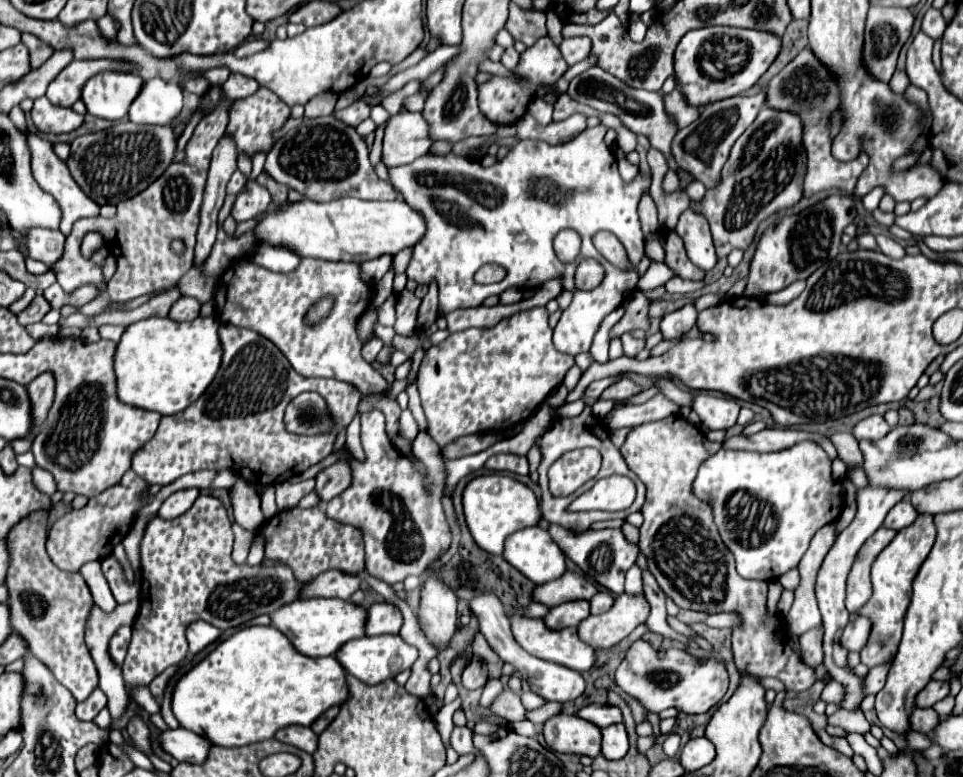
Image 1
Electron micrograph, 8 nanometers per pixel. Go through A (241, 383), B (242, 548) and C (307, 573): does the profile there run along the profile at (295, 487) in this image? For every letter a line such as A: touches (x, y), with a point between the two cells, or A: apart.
A: touches (283, 481)
B: apart
C: touches (288, 508)

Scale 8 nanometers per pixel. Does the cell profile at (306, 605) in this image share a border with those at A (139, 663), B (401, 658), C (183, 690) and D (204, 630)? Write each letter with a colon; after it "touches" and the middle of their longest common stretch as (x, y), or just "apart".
A: touches (283, 605)
B: touches (347, 641)
C: touches (296, 648)
D: apart

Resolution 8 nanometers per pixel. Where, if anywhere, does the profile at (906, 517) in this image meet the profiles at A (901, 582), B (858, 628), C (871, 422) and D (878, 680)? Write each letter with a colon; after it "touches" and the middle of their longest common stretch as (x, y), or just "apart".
A: touches (910, 524)
B: apart
C: apart
D: touches (891, 508)

